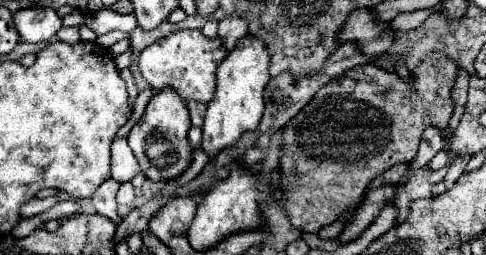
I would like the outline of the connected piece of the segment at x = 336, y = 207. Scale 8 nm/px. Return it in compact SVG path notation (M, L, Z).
M433 51L419 61L413 71L413 85L405 83L397 73L383 71L381 67L369 63L353 67L339 77L331 79L325 87L321 87L315 97L301 109L287 125L283 133L283 145L279 149L279 161L283 171L285 185L285 211L291 225L303 233L315 233L325 225L331 225L343 219L347 213L355 211L367 185L391 169L397 163L409 163L417 155L419 141L425 129L437 127L445 131L451 115L453 115L453 99L451 89L457 79L459 65L441 51Z

